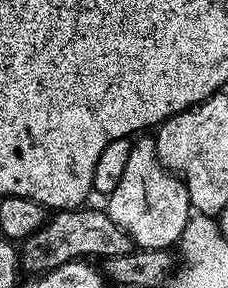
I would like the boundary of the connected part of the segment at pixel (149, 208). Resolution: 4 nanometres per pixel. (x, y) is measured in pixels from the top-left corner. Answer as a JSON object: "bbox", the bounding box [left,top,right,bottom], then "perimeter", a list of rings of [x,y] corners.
{"bbox":[106,135,194,250],"perimeter":[[[140,135],[132,141],[122,183],[107,194],[106,201],[110,219],[114,219],[114,223],[131,237],[133,246],[140,249],[171,250],[186,231],[188,218],[194,213],[188,188],[181,178],[165,169],[156,153],[156,138],[152,135]]]}

